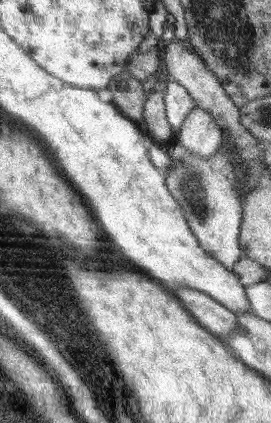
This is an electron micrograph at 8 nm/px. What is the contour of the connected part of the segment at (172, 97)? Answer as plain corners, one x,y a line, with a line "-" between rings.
168,79
166,95
163,95
167,120
172,129
177,132
188,113
195,108
195,99
188,94
188,90
173,79

